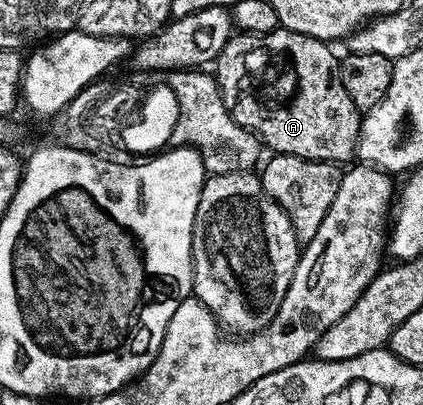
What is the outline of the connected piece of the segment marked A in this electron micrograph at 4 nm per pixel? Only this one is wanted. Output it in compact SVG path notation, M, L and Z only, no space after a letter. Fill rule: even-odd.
M280 27L275 29L275 35L269 33L269 39L263 39L263 33L238 32L230 37L227 47L223 47L215 62L215 75L223 75L223 91L235 87L239 80L237 71L233 71L235 57L239 55L243 61L247 49L259 45L273 45L273 49L291 51L291 67L287 67L289 85L285 95L293 95L297 99L287 107L273 109L267 119L263 119L265 113L261 115L259 109L251 109L245 117L235 119L235 123L239 123L242 129L254 130L268 148L269 145L273 148L274 154L290 153L292 157L301 157L304 161L352 162L357 151L363 113L355 107L355 103L351 103L351 95L347 95L343 87L338 54L333 54L326 42ZM225 59L229 59L231 71L223 71L223 63L227 63Z

